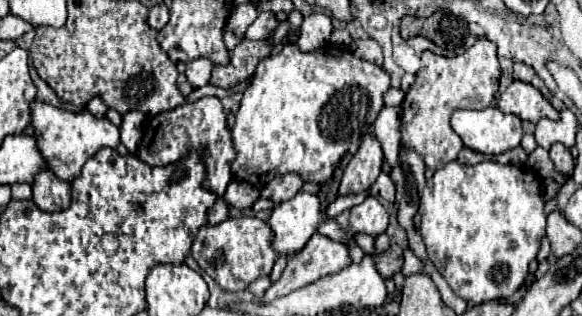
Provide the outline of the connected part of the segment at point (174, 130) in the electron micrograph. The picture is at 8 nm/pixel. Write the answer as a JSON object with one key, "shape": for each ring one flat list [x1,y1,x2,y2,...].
{"shape":[[205,96,205,98,177,106,173,110,167,110,163,114,151,118,147,122,147,128,143,132,143,138,139,142,135,156,149,166,167,166,167,164,173,164,179,158,187,156,189,152,197,152,205,164,207,174,203,180,203,188,211,190,213,194,223,198,223,194,231,182,229,166,231,166,231,160,235,160,237,150,233,146,233,138,227,128,227,118,225,118,219,98]]}

